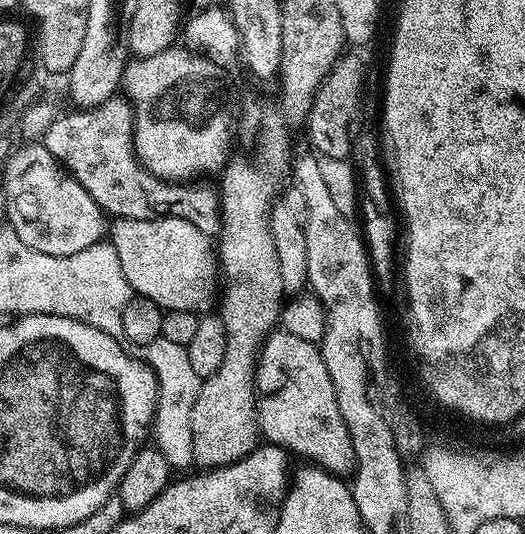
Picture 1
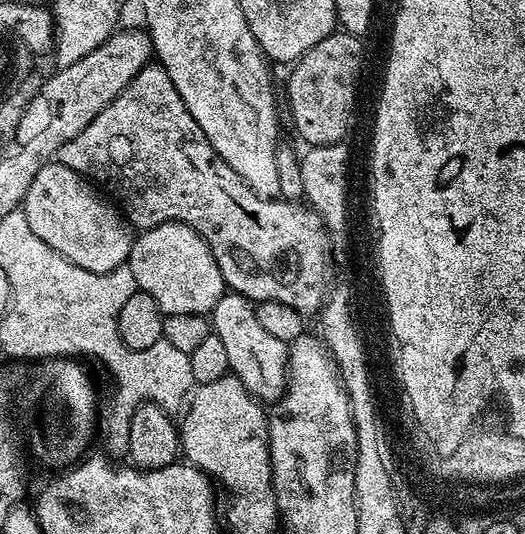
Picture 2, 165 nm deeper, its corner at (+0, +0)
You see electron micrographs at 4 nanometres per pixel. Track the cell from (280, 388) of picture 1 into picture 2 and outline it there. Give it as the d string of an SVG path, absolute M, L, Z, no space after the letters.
M231 290L225 291L210 313L211 331L224 343L230 358L230 372L243 388L261 402L275 402L284 395L288 384L289 345L266 334L258 323L253 301Z

